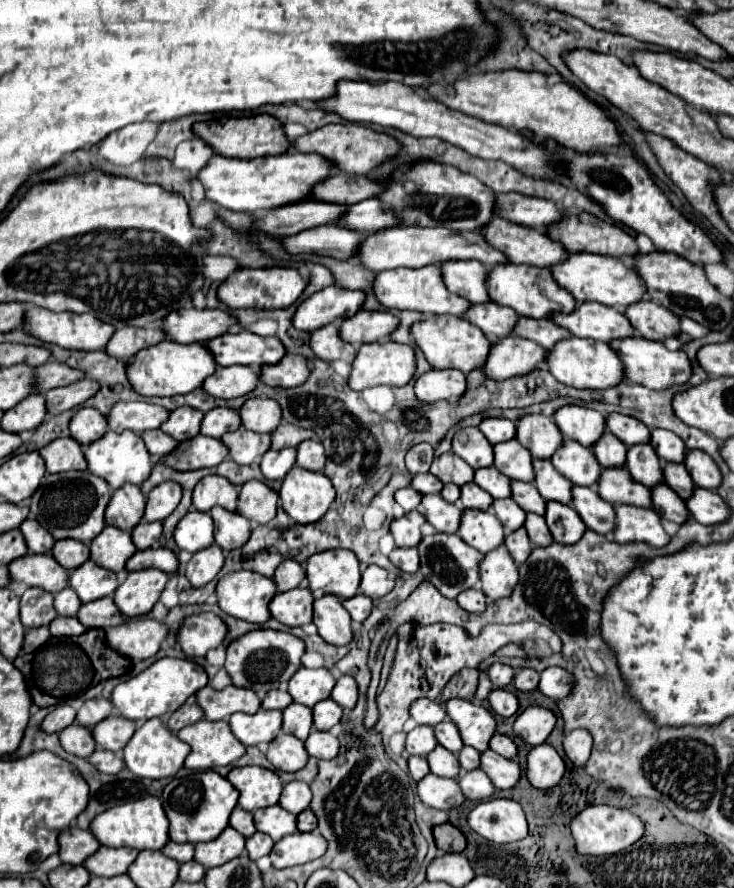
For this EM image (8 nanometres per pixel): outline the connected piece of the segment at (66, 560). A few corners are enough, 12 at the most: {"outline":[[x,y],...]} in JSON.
{"outline":[[57,541],[51,553],[67,571],[91,557],[85,543]]}

